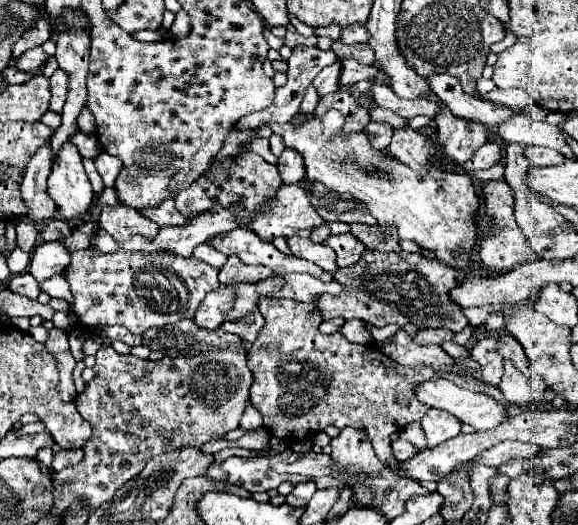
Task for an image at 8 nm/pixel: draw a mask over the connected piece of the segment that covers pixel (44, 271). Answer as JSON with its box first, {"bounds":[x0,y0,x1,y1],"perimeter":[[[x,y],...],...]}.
{"bounds":[29,244,71,282],"perimeter":[[[39,244],[31,256],[29,272],[37,282],[43,282],[67,268],[71,262],[71,252],[61,244]]]}

